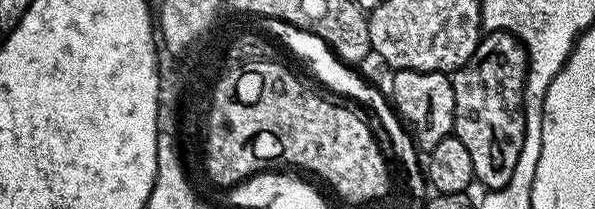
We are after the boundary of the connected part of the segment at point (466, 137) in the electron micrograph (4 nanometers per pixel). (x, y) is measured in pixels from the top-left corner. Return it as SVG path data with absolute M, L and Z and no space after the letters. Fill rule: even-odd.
M490 30L481 37L470 60L451 71L454 88L454 135L470 152L475 181L489 191L506 188L522 153L526 132L524 85L528 53L508 30Z

